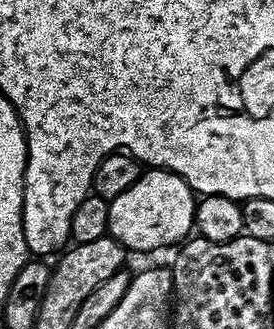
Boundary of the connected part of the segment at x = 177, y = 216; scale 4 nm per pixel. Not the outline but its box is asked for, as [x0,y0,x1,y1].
[109,168,196,253]

